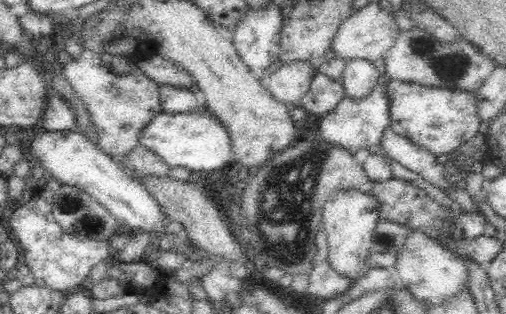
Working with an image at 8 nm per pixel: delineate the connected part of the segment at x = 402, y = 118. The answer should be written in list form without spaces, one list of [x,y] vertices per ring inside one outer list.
[[[391,79],[385,90],[389,100],[389,125],[392,130],[427,149],[434,156],[450,154],[462,143],[469,141],[475,133],[479,133],[481,120],[475,107],[475,92],[425,87]]]

